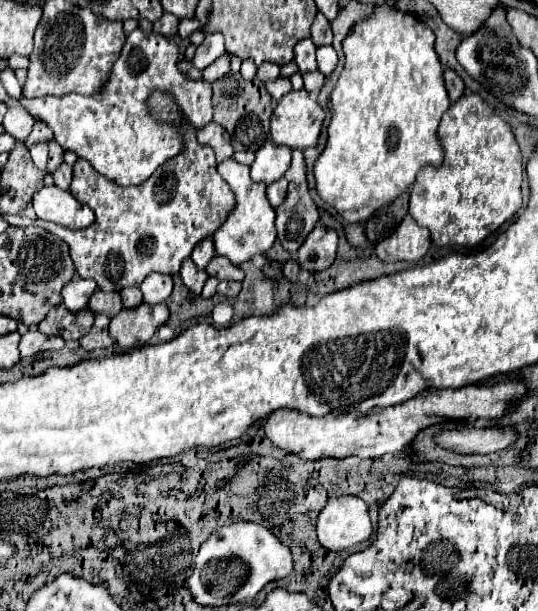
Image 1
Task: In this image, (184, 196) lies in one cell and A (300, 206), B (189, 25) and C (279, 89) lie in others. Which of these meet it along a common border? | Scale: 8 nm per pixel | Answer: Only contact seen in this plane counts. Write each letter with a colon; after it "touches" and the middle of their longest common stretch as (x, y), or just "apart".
A: apart
B: apart
C: apart

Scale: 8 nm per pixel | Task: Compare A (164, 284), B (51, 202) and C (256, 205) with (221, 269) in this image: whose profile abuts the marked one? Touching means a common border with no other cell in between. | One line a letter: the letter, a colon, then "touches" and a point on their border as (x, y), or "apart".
A: apart
B: apart
C: touches (228, 258)

